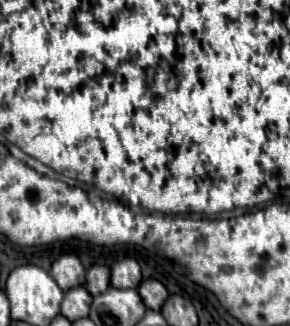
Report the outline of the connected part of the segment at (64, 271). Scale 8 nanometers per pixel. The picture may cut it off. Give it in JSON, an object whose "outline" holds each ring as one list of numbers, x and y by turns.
{"outline":[[64,254,60,256,54,264,52,264,52,270,50,270,52,278,56,280,56,284,68,292,70,288,76,288,76,286,82,286,84,284,84,266,82,262,78,260,78,256,74,254]]}

